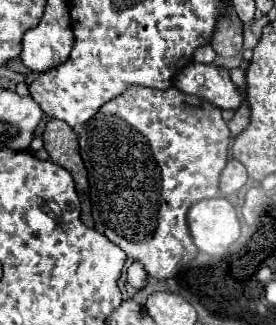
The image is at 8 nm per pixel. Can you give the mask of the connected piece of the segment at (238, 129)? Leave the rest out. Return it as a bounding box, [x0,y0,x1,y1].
[228,101,250,135]

